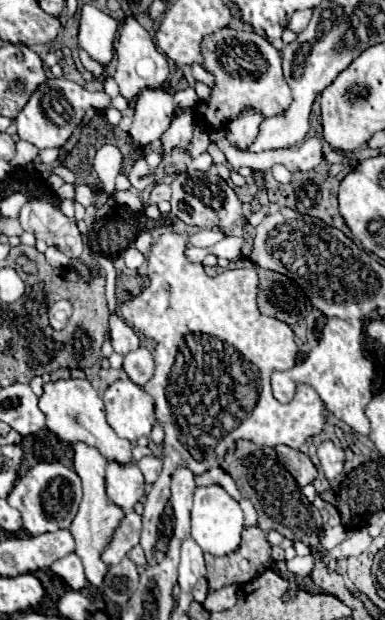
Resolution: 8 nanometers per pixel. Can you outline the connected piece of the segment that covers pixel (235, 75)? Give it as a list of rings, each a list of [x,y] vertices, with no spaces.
[[[221,28],[215,34],[209,34],[201,42],[203,52],[203,68],[215,76],[215,84],[209,88],[211,94],[205,102],[197,102],[191,110],[197,122],[205,128],[205,132],[223,130],[229,126],[233,118],[241,112],[255,108],[265,118],[281,116],[291,106],[291,90],[283,78],[281,70],[281,54],[279,50],[263,36],[255,32]]]

